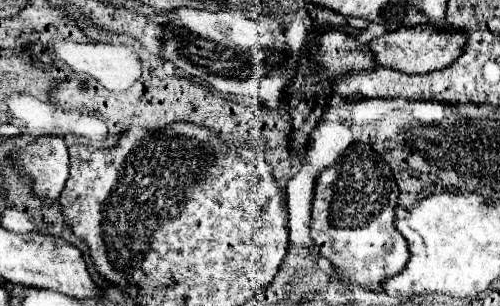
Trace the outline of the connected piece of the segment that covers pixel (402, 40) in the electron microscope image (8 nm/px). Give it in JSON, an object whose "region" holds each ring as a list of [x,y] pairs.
{"region":[[[421,24],[421,26],[403,26],[395,32],[371,40],[367,46],[375,62],[379,62],[379,66],[393,68],[405,74],[425,74],[425,72],[447,68],[455,58],[459,58],[463,48],[463,36],[457,30],[451,30],[447,26]]]}

